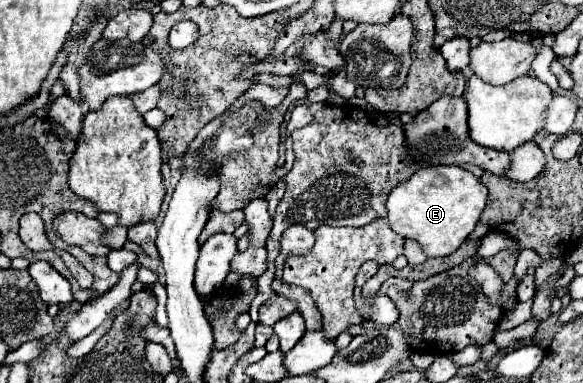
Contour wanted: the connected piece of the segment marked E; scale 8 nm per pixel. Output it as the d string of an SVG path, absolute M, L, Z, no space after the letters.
M425 166L419 168L409 180L403 180L389 192L387 218L397 234L401 234L403 238L417 240L429 258L439 258L453 254L465 242L465 238L475 230L481 212L485 208L485 202L487 202L487 188L471 172L463 170L461 166Z

